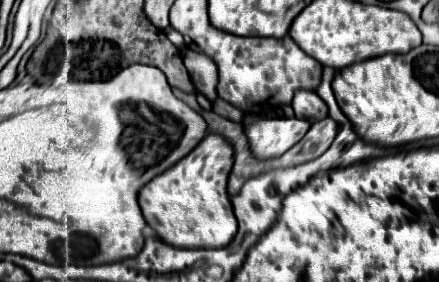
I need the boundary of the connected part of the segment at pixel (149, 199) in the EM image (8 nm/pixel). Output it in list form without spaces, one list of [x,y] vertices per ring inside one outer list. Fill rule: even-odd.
[[[206,135],[200,145],[182,161],[166,169],[138,191],[138,205],[146,223],[158,237],[176,247],[224,247],[236,235],[236,217],[226,193],[228,173],[232,169],[232,145],[220,135]]]

